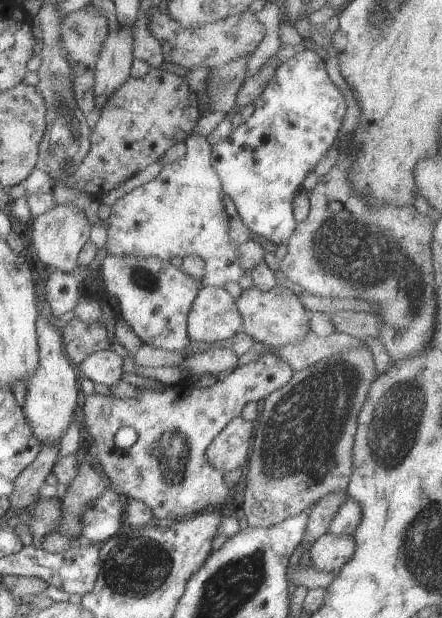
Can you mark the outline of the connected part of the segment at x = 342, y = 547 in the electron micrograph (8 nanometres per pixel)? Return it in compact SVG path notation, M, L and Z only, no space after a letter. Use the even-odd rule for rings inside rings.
M327 533L315 540L308 551L311 564L317 570L336 572L351 560L355 547L354 534L333 536Z

